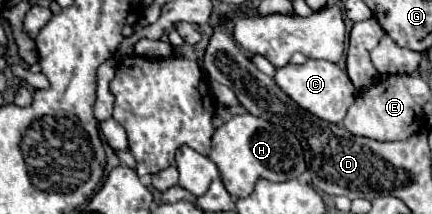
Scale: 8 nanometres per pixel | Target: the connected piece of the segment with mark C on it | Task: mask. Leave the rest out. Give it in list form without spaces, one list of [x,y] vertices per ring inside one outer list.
[[[309,58],[303,66],[287,64],[287,66],[275,70],[273,80],[301,108],[305,108],[307,112],[315,114],[317,118],[321,118],[325,122],[333,122],[333,124],[343,122],[347,108],[353,104],[355,92],[357,92],[355,86],[351,84],[347,72],[343,72],[337,64],[327,62],[327,60],[311,60]]]

